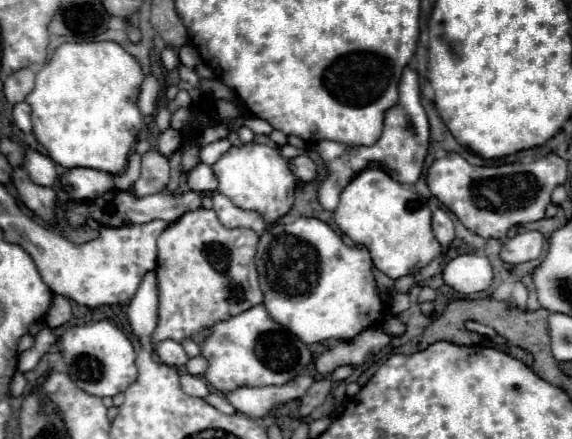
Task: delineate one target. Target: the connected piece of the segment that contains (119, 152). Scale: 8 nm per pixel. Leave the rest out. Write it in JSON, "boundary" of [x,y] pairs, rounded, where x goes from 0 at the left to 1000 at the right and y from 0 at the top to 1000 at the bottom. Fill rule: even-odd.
{"boundary":[[[199,93],[108,98],[77,157],[63,166],[63,194],[42,226],[56,244],[56,298],[63,321],[80,339],[84,358],[112,385],[157,380],[210,399],[224,376],[227,344],[248,294],[248,257],[238,239],[248,185],[252,166],[241,139]]]}

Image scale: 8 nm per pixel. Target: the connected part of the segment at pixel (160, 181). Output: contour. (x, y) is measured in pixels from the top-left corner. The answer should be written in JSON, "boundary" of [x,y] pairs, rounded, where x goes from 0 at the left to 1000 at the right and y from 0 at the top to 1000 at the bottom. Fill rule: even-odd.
{"boundary":[[[262,344],[262,349],[248,355],[245,403],[227,426],[227,435],[238,449],[255,449],[255,444],[280,440],[294,421],[294,399],[297,399],[294,362],[283,358],[276,344]]]}

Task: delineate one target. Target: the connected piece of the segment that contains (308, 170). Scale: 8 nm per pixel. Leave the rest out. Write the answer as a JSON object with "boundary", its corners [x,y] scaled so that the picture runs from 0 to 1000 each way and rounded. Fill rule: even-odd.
{"boundary":[[[521,353],[517,362],[507,362],[507,385],[510,394],[528,408],[528,412],[549,412],[556,390],[552,390],[552,371],[538,358],[538,353]]]}

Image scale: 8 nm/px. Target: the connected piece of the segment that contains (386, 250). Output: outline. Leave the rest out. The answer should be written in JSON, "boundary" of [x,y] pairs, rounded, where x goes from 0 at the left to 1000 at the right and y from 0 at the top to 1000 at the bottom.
{"boundary":[[[664,385],[626,394],[594,440],[584,503],[619,554],[636,558],[661,617],[682,636],[720,626],[769,581],[773,563],[752,513],[752,472],[720,426],[706,426]]]}

